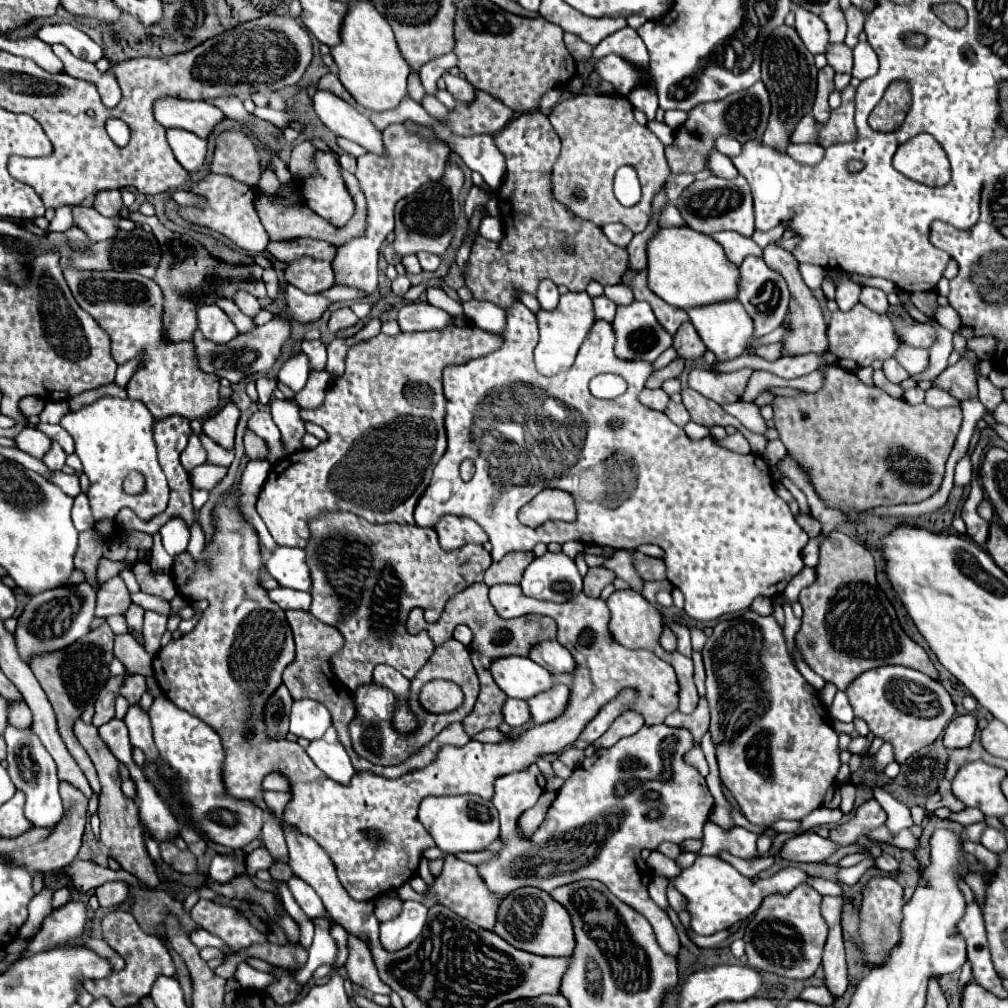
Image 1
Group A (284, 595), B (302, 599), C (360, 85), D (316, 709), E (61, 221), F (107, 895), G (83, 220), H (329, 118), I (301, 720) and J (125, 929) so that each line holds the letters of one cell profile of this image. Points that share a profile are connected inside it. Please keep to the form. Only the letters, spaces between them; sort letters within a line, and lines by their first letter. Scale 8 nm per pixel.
A B
C
D I
E
F
G
H
J

